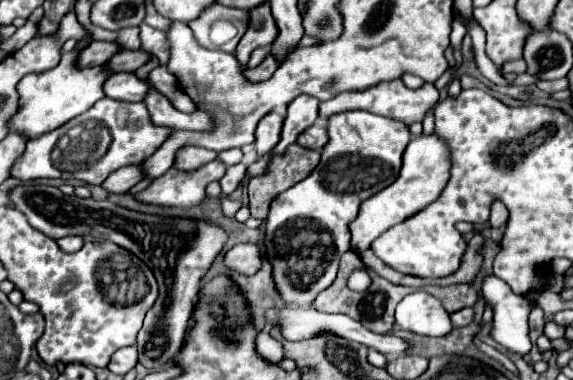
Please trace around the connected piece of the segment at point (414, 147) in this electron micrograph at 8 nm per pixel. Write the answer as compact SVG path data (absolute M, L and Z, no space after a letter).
M436 135L414 137L404 151L400 177L390 187L378 191L378 195L372 195L370 199L366 199L358 211L358 217L350 223L350 233L352 233L350 249L356 253L366 251L378 235L388 231L398 221L404 221L410 215L424 209L428 203L432 203L440 195L448 177L450 177L450 151L446 149L446 143Z

